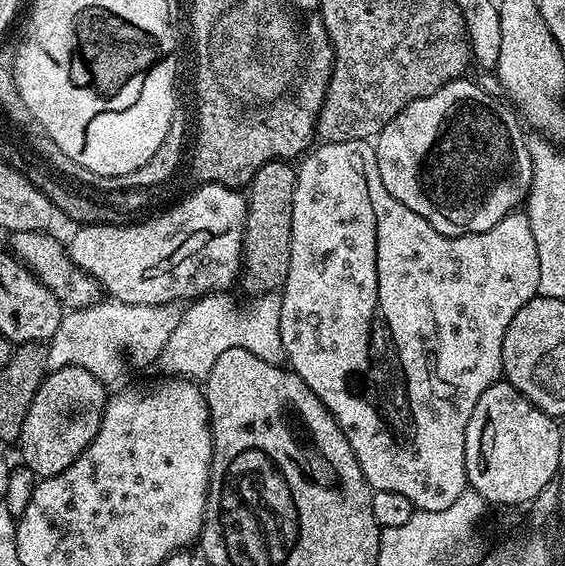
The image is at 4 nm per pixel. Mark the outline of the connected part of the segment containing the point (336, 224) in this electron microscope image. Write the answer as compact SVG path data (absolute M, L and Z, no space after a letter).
M358 139L357 141L341 141L340 143L320 142L318 146L310 153L302 156L301 162L298 164L298 166L300 165L299 172L293 176L295 188L291 202L293 205L293 237L291 238L291 256L289 257L289 277L284 281L281 288L283 296L281 301L281 345L285 345L287 363L290 370L294 371L297 377L301 377L301 381L305 381L305 385L309 385L309 389L313 389L313 393L317 393L317 397L325 405L325 409L337 421L341 433L345 433L345 437L349 441L349 449L353 449L353 453L361 465L361 473L365 473L365 481L371 486L372 491L401 493L404 497L409 497L409 501L415 508L421 510L446 509L449 505L453 505L463 491L468 490L467 470L465 469L465 429L469 429L469 417L473 417L473 408L477 406L477 401L481 401L481 393L485 393L485 389L489 389L489 385L500 382L503 373L505 329L509 329L509 321L513 321L513 317L517 317L517 309L521 309L521 305L525 305L539 294L541 261L537 257L537 241L533 241L533 229L529 229L526 214L522 210L516 209L501 221L497 221L497 225L493 225L493 229L485 229L485 233L442 235L437 233L437 229L433 229L433 225L429 225L429 221L425 221L425 217L417 217L417 213L413 213L413 209L401 205L401 201L397 201L389 193L389 189L385 189L385 185L381 181L381 173L377 169L374 146L368 140Z

